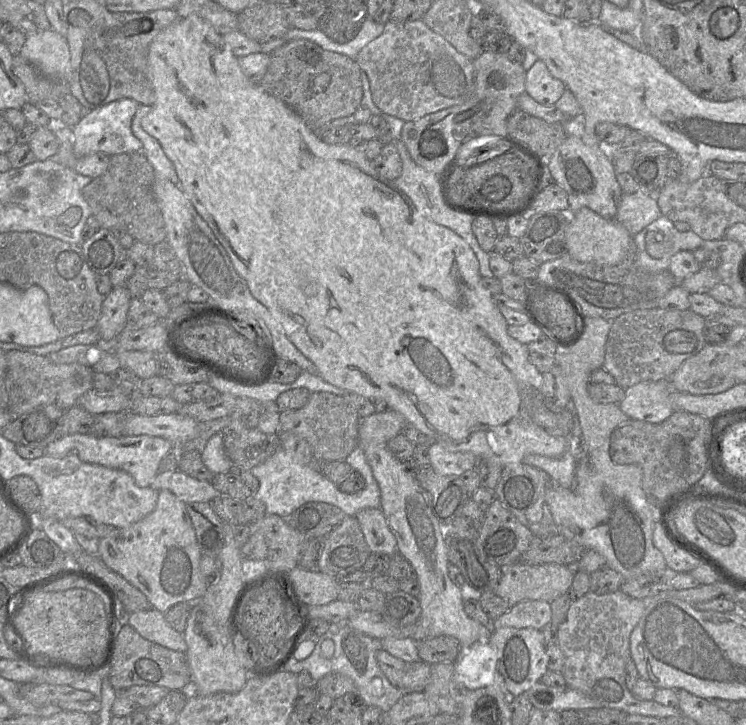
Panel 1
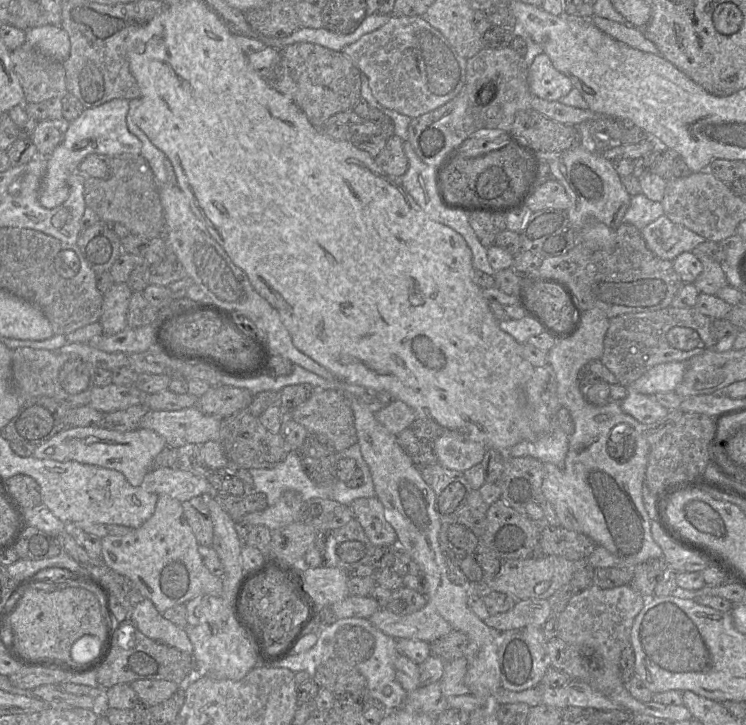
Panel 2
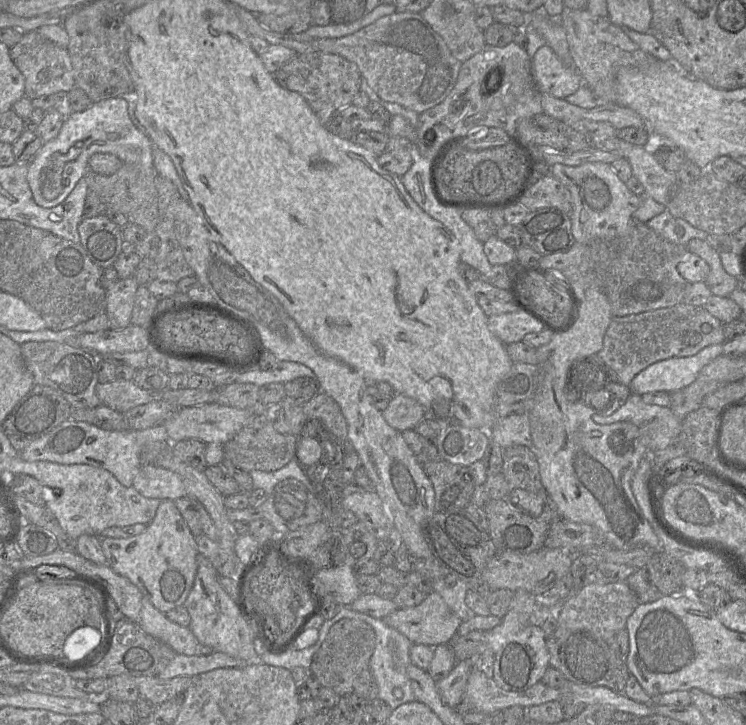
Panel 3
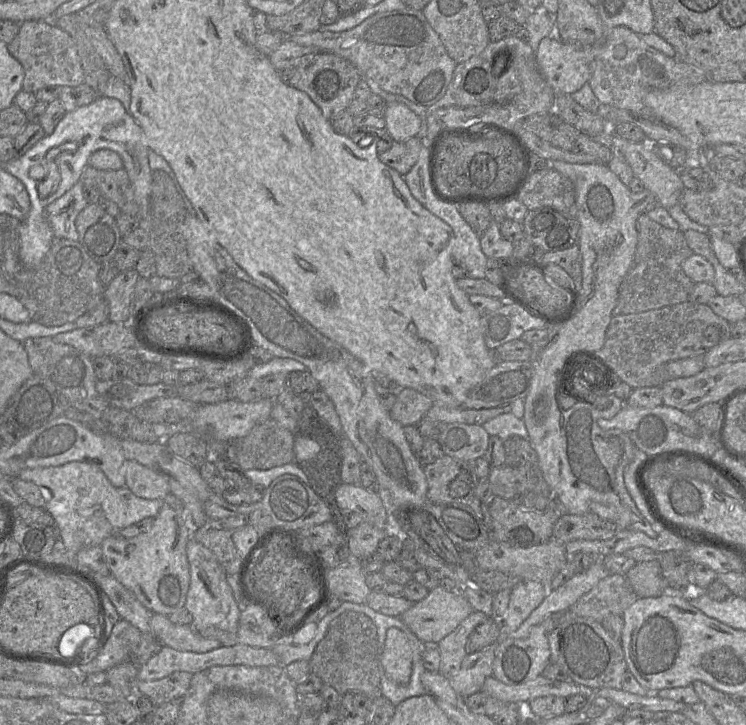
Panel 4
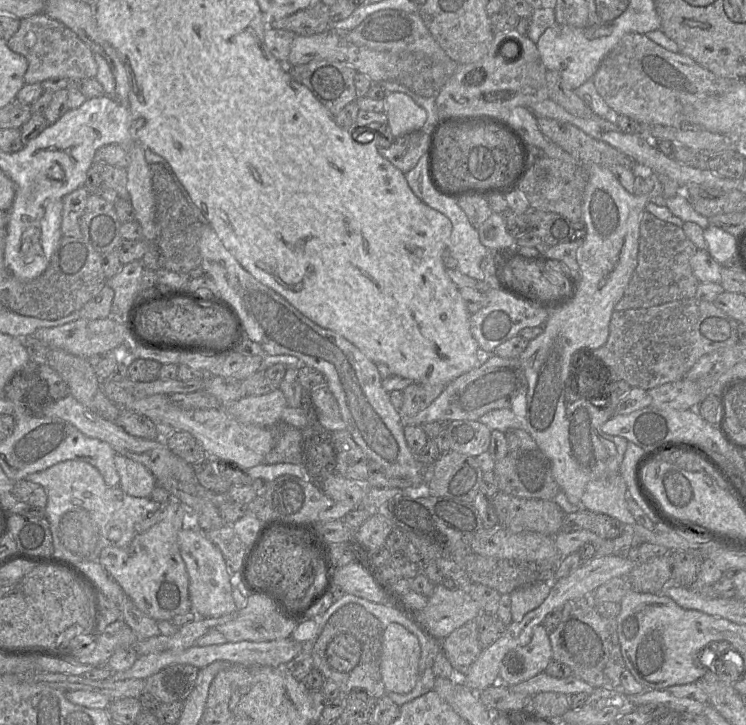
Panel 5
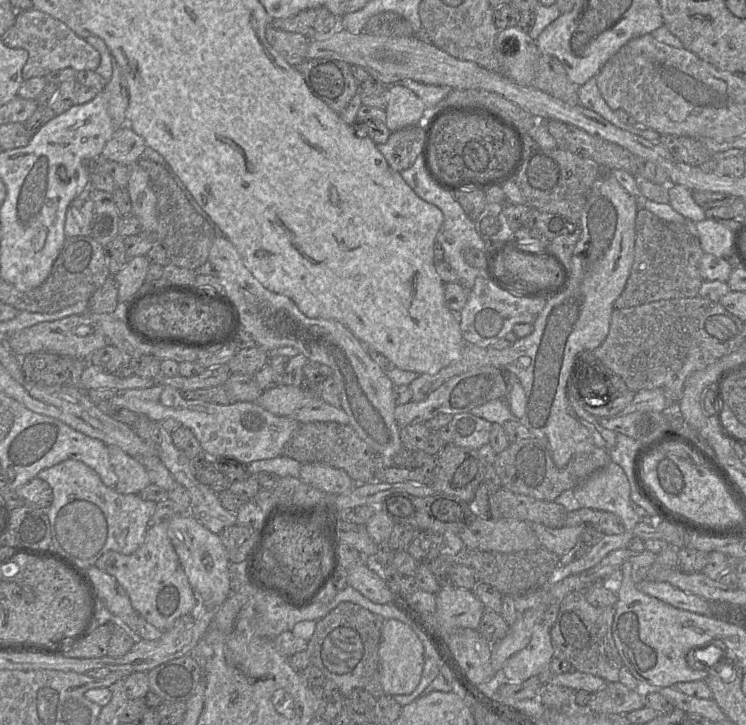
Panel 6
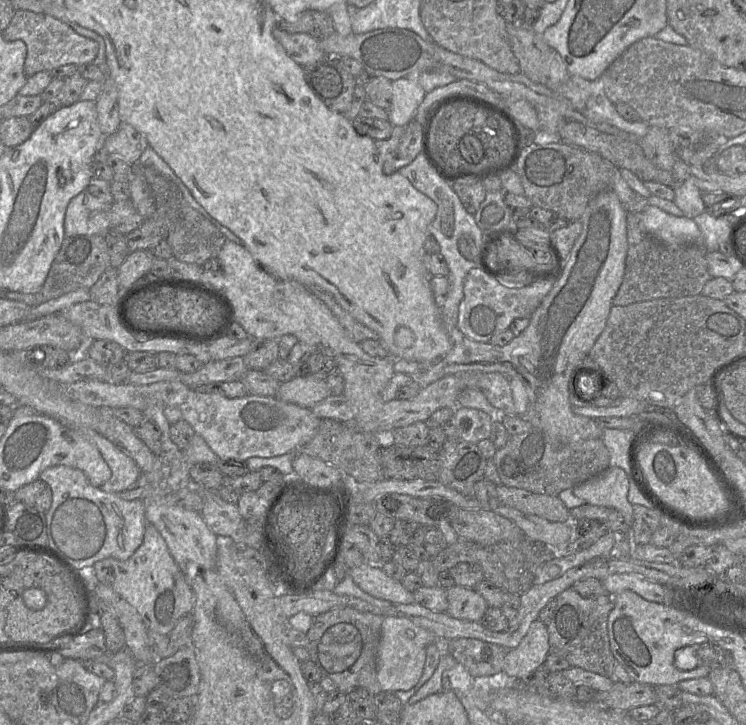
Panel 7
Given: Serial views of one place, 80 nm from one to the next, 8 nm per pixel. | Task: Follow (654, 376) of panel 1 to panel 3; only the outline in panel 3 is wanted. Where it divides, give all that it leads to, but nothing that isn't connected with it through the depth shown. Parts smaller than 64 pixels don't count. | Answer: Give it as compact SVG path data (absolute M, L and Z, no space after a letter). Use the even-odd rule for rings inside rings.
M681 302L672 307L612 317L603 348L596 355L616 373L619 383L629 386L638 373L658 361L693 356L707 346L725 341L723 323L719 319L702 306Z

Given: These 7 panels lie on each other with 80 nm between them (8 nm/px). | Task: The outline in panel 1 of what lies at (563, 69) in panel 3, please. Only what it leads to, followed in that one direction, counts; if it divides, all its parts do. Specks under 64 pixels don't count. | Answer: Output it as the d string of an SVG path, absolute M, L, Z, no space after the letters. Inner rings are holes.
M540 59L526 71L526 93L544 106L555 105L566 89L565 84L553 77Z

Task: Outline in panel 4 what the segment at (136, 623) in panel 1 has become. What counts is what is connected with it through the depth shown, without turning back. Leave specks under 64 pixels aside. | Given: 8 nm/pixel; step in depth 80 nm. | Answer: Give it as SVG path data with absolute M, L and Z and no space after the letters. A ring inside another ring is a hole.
M152 613L149 623L151 633L175 650L204 653L222 646L217 639L202 637L192 625L174 624L163 614Z

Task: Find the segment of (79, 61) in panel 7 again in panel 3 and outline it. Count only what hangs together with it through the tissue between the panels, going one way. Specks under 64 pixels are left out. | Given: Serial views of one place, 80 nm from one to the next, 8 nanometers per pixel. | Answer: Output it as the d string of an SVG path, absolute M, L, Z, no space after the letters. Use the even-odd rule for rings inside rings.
M37 31L25 32L18 43L9 48L10 58L24 76L24 96L35 99L75 87L73 67L67 48L43 38Z

